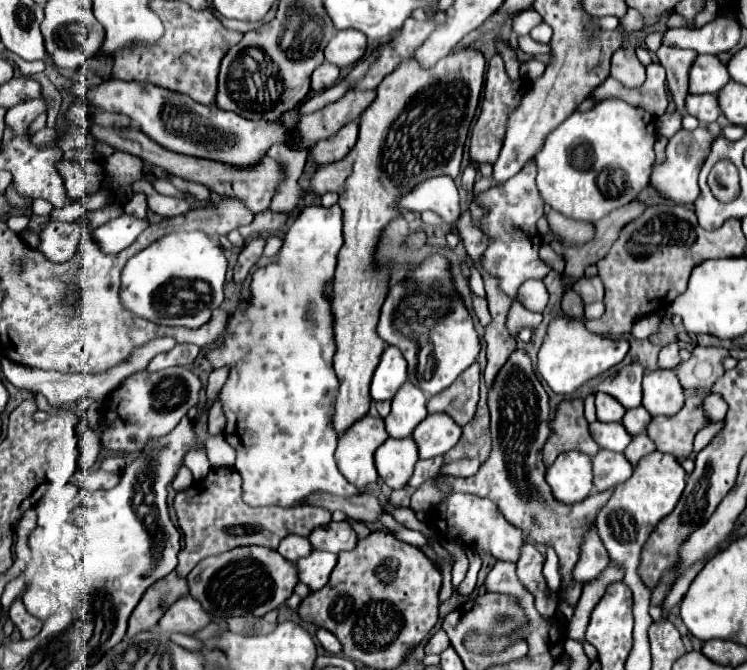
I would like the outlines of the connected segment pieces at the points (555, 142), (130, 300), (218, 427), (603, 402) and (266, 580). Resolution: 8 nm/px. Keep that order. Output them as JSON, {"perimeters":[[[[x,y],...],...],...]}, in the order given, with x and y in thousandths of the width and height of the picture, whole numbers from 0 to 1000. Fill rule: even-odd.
{"perimeters":[[[[810,148],[788,166],[770,166],[748,190],[743,190],[724,225],[716,231],[719,240],[719,282],[724,297],[743,315],[772,330],[797,333],[815,321],[821,312],[829,312],[845,303],[866,276],[877,240],[874,213],[880,207],[877,175],[861,163],[850,163],[834,148]]],[[[234,345],[178,381],[165,401],[165,455],[207,482],[266,488],[299,449],[304,387],[272,345]]],[[[296,610],[296,616],[280,616],[280,649],[299,649],[304,634],[304,622]]],[[[799,587],[797,590],[797,604],[799,604],[799,625],[802,628],[831,628],[837,619],[837,607],[818,590],[813,587]]],[[[315,816],[299,828],[277,831],[266,837],[250,858],[256,888],[272,903],[272,909],[288,921],[307,918],[344,918],[352,921],[363,909],[371,909],[384,897],[400,870],[395,840],[384,837],[368,819],[360,816]]]]}

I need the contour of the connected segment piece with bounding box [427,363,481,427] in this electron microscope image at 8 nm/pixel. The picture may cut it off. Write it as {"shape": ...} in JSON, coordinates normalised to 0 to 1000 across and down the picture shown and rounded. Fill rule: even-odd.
{"shape":[[[636,542],[609,566],[609,575],[598,578],[593,587],[580,590],[572,601],[572,613],[598,616],[601,622],[609,625],[612,634],[617,637],[625,634],[639,613],[641,563],[644,563],[644,551],[641,542]]]}

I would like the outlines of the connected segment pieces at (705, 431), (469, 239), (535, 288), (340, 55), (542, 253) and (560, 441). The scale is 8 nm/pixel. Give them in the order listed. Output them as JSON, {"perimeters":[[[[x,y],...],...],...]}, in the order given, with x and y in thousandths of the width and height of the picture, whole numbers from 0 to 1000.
{"perimeters":[[[[957,631],[957,634],[946,634],[946,637],[941,637],[933,649],[930,649],[930,664],[928,664],[928,676],[933,679],[954,652],[957,652],[957,646],[963,643],[968,637],[968,631]]],[[[622,312],[612,330],[612,345],[614,345],[614,354],[625,372],[625,378],[633,384],[636,390],[636,399],[641,401],[641,378],[647,378],[649,366],[652,366],[652,354],[647,354],[647,348],[633,336],[633,324],[631,324],[631,315]]],[[[708,416],[695,428],[695,449],[711,464],[727,464],[732,455],[732,446],[735,440],[727,419]]],[[[465,43],[451,46],[451,52],[435,70],[435,88],[451,100],[467,100],[486,88],[491,73],[491,55],[481,46]]],[[[730,363],[730,366],[724,366],[724,372],[722,372],[722,384],[743,404],[743,407],[751,407],[754,401],[756,401],[756,390],[754,390],[754,384],[748,384],[743,375],[740,375],[740,369],[735,366],[735,363]]],[[[754,599],[738,628],[738,652],[727,667],[727,688],[735,697],[746,679],[756,673],[780,673],[786,679],[797,679],[802,664],[794,658],[786,628],[780,622],[780,599]]]]}

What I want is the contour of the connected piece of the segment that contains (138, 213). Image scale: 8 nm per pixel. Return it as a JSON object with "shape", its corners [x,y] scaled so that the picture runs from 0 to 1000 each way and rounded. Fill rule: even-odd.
{"shape":[[[181,288],[178,297],[165,306],[165,312],[167,312],[170,321],[178,321],[183,327],[197,327],[197,300],[194,300],[194,291],[191,288]]]}

